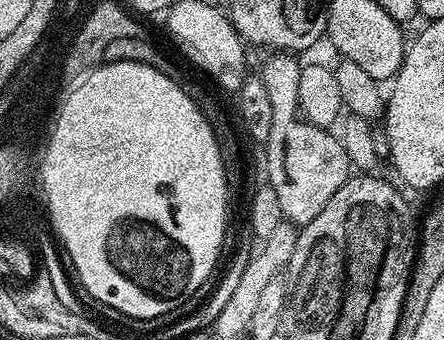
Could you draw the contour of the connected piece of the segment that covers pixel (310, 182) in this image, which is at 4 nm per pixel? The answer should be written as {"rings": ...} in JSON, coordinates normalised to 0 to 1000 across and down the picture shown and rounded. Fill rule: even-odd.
{"rings":[[[619,153],[592,194],[588,226],[615,326],[615,365],[597,421],[601,438],[599,544],[624,565],[624,600],[633,600],[640,644],[680,671],[714,647],[723,612],[750,588],[750,565],[793,521],[795,491],[777,435],[743,379],[680,359],[662,338],[673,309],[669,247],[678,238],[682,194],[655,153]]]}

